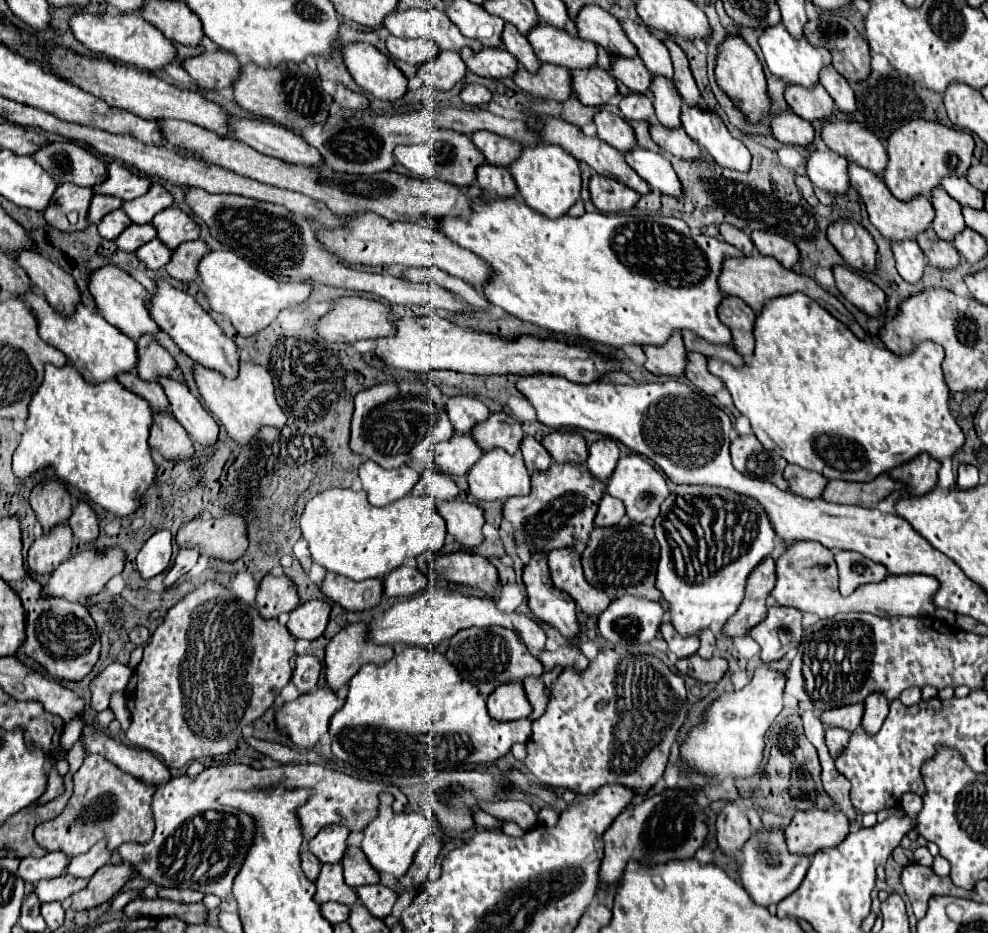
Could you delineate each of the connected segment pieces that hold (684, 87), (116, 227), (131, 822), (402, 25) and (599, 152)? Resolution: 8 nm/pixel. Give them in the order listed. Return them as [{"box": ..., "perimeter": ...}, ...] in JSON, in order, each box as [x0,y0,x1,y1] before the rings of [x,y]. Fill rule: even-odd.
[{"box":[665,39,703,107],"perimeter":[[[665,39],[665,45],[671,53],[671,59],[673,59],[673,67],[675,67],[675,87],[679,91],[679,95],[683,97],[683,101],[687,105],[695,105],[695,107],[701,107],[703,103],[703,97],[699,93],[699,87],[693,79],[693,73],[691,73],[691,67],[689,67],[689,61],[685,57],[685,53],[681,51],[681,47],[673,41],[673,39]]]},{"box":[97,209,131,239],"perimeter":[[[115,209],[115,211],[111,211],[111,213],[107,213],[103,219],[101,219],[101,223],[97,225],[97,229],[99,229],[99,235],[103,237],[103,239],[113,239],[113,237],[117,237],[125,227],[129,227],[131,225],[131,221],[129,221],[129,217],[121,211],[121,209]]]},{"box":[35,755,155,857],"perimeter":[[[85,755],[81,769],[73,775],[73,795],[61,815],[57,815],[51,821],[45,821],[43,825],[35,827],[35,841],[45,849],[45,851],[63,851],[67,857],[75,857],[81,853],[87,853],[95,843],[107,841],[107,849],[117,849],[125,841],[135,841],[135,843],[145,843],[153,837],[153,817],[151,817],[151,795],[155,787],[143,785],[139,779],[133,775],[123,773],[117,765],[105,761],[101,755]]]},{"box":[383,7,483,51],"perimeter":[[[435,7],[407,9],[407,11],[401,11],[401,13],[395,11],[395,13],[385,17],[383,25],[395,37],[403,37],[403,39],[425,37],[425,39],[431,39],[439,45],[441,51],[459,51],[463,47],[471,47],[475,51],[483,49],[483,45],[479,41],[463,37],[463,33],[459,33],[459,27],[455,27],[449,21],[449,17]]]},{"box":[539,117,651,195],"perimeter":[[[541,117],[541,121],[543,121],[543,127],[539,129],[541,131],[541,135],[543,135],[543,141],[545,143],[553,143],[553,145],[559,145],[559,147],[563,147],[569,155],[573,155],[577,161],[583,161],[583,163],[587,163],[589,167],[593,167],[599,175],[605,175],[605,173],[609,173],[609,177],[613,177],[615,181],[621,181],[623,185],[627,185],[627,187],[631,187],[631,189],[635,189],[637,193],[641,193],[641,195],[647,195],[647,193],[651,193],[651,189],[649,189],[649,185],[623,161],[623,155],[619,153],[619,151],[615,151],[611,145],[607,145],[607,143],[603,143],[601,139],[597,139],[597,137],[585,137],[583,135],[583,131],[579,129],[579,127],[575,127],[575,125],[571,125],[571,123],[567,123],[567,121],[563,121],[563,119],[553,119],[553,117]]]}]

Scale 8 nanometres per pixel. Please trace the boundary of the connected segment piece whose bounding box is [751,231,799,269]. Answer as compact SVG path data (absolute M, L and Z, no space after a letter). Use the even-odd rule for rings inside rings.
M755 231L755 233L751 233L751 239L761 255L775 257L787 269L791 269L799 261L799 249L795 249L795 245L791 241L787 241L779 235Z

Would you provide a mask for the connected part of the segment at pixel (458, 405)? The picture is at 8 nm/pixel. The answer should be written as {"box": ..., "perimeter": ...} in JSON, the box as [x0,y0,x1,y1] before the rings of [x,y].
{"box":[447,395,489,433],"perimeter":[[[459,395],[447,401],[447,415],[455,433],[471,433],[475,425],[489,417],[489,409],[479,399]]]}

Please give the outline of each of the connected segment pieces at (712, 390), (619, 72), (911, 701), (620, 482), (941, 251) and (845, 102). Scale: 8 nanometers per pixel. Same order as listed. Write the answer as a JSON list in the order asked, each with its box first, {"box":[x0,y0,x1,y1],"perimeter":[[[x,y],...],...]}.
[{"box":[685,353,725,395],"perimeter":[[[689,353],[689,365],[685,369],[685,377],[703,393],[715,395],[721,391],[725,385],[707,369],[707,357],[701,353]]]},{"box":[613,57,653,95],"perimeter":[[[615,57],[613,59],[613,75],[617,79],[621,79],[635,93],[641,93],[641,95],[651,93],[649,87],[651,87],[653,75],[647,73],[647,67],[643,65],[643,61],[639,61],[639,57],[633,57],[633,59]]]},{"box":[899,687,921,705],"perimeter":[[[911,687],[911,689],[905,689],[905,693],[899,697],[901,703],[905,705],[915,705],[921,701],[921,689],[919,687]]]},{"box":[607,455,669,523],"perimeter":[[[627,455],[619,459],[615,473],[607,483],[607,493],[623,501],[625,513],[631,521],[643,523],[647,517],[655,519],[659,515],[661,503],[669,497],[669,487],[665,477],[649,461],[645,461],[641,455]]]},{"box":[917,229,959,271],"perimeter":[[[933,229],[921,233],[921,235],[917,237],[917,243],[919,243],[919,247],[923,249],[923,253],[927,255],[929,263],[931,263],[933,267],[937,267],[937,269],[941,269],[941,271],[951,271],[951,269],[955,269],[955,267],[959,265],[959,253],[957,253],[957,249],[953,247],[953,243],[941,241],[941,239],[933,233]]]},{"box":[821,67,855,113],"perimeter":[[[827,67],[821,73],[821,83],[843,113],[855,113],[855,91],[845,77],[841,77],[833,67]]]}]

